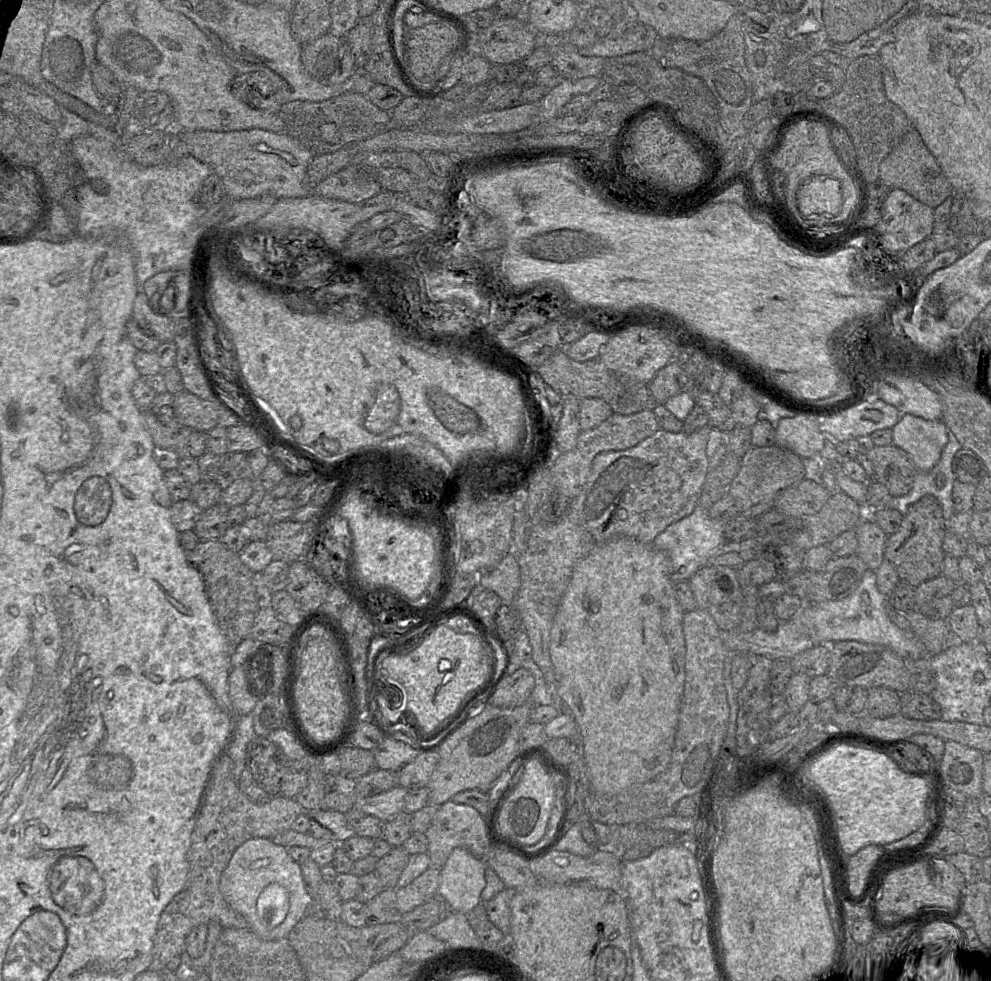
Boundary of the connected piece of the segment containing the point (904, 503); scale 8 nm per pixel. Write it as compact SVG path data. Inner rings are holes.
M948 430L948 443L943 448L938 463L930 471L917 471L912 490L905 496L893 497L891 508L905 516L913 504L927 495L933 495L942 505L945 522L950 520L956 513L953 504L953 486L956 478L952 461L961 448L955 435Z

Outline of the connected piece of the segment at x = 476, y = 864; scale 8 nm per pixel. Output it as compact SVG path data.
M455 848L444 866L440 868L437 897L447 904L449 910L467 914L481 900L481 892L486 885L486 868L487 866L483 859L477 858L465 848Z

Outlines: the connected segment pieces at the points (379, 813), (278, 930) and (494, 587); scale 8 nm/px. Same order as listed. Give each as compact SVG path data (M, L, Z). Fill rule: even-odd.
M356 783L356 803L354 809L361 810L362 812L372 815L381 821L388 821L389 819L393 818L394 816L398 815L399 813L405 811L404 810L404 801L405 801L405 796L407 790L412 790L412 789L405 789L402 786L396 785L392 789L382 792L380 794L371 796L371 797L358 797L357 796L357 783Z
M251 838L243 842L232 854L227 866L222 872L220 878L220 891L228 903L228 905L238 914L240 914L247 922L248 929L256 934L259 938L263 940L277 940L281 938L287 938L289 932L292 928L307 914L312 910L314 904L314 896L305 886L302 870L300 864L297 863L288 853L288 848L282 846L281 844L275 842L272 839L267 838Z
M508 553L493 570L478 574L477 583L495 592L502 604L512 605L521 584L520 569L516 558L512 553Z

